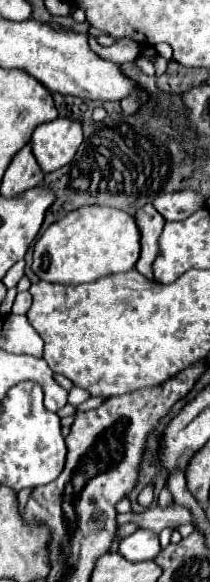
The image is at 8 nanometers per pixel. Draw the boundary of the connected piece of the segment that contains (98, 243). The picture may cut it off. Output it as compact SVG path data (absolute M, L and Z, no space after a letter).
M89 205L71 211L57 223L49 225L47 231L37 239L33 247L31 271L47 283L79 285L97 281L105 275L129 271L139 259L139 229L135 219L113 207Z

